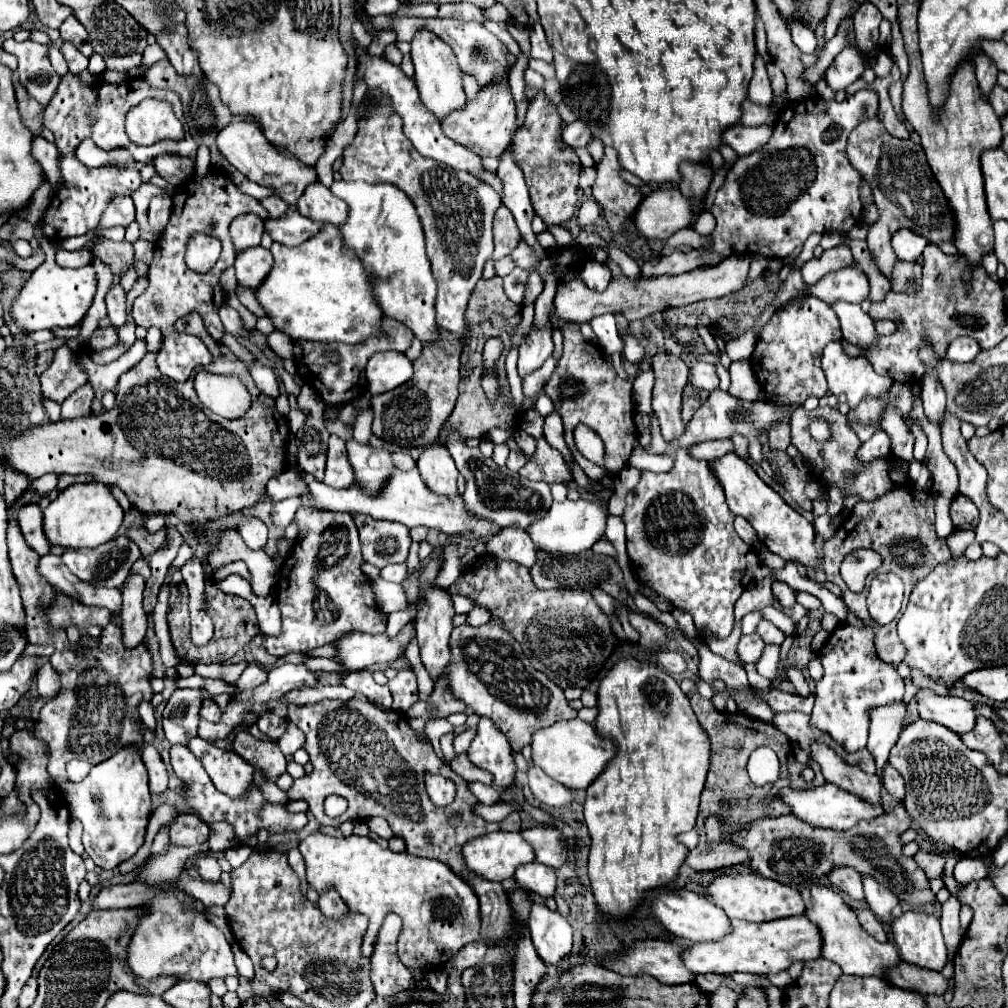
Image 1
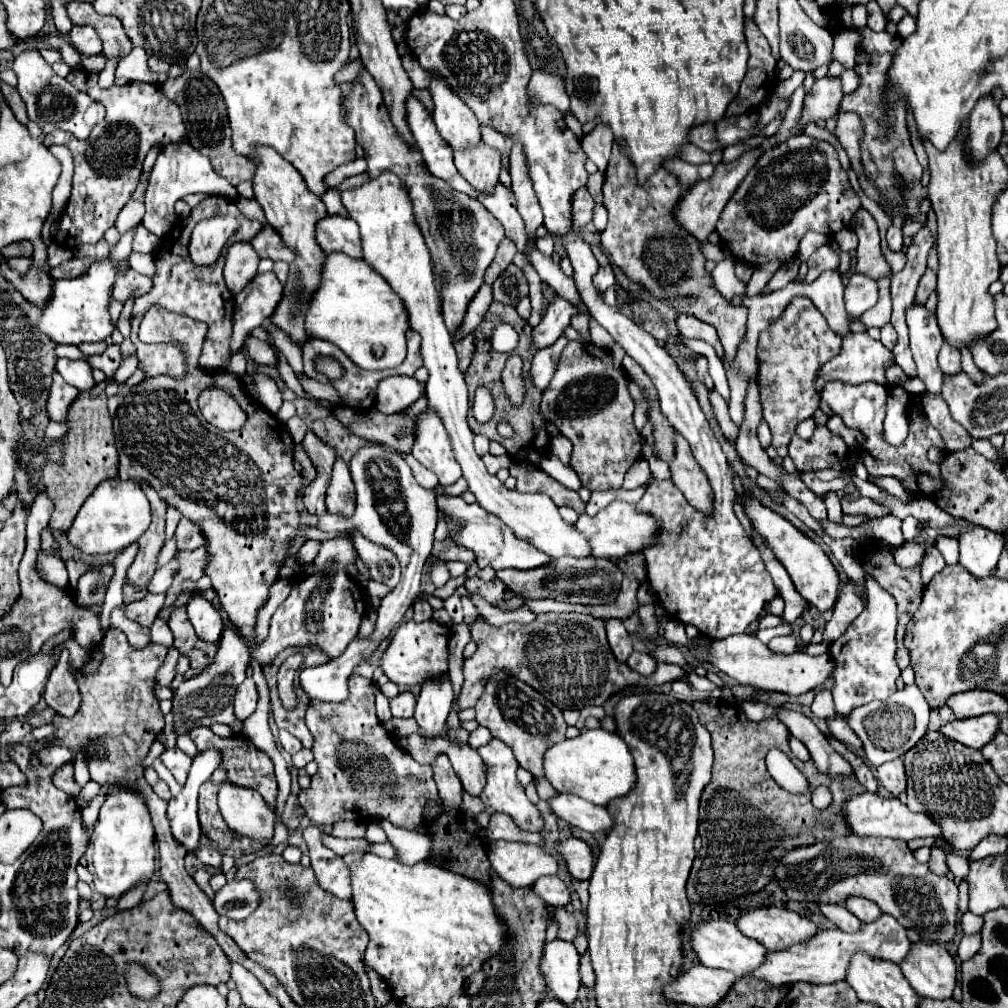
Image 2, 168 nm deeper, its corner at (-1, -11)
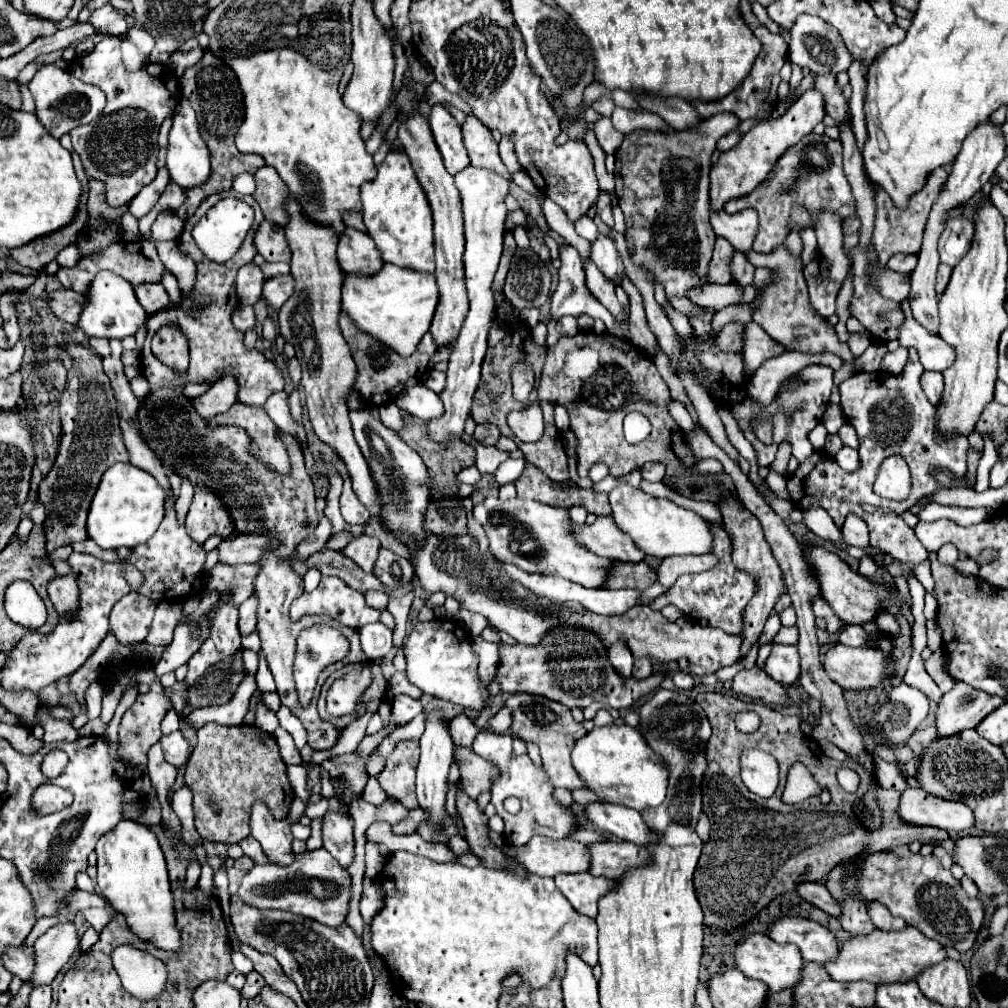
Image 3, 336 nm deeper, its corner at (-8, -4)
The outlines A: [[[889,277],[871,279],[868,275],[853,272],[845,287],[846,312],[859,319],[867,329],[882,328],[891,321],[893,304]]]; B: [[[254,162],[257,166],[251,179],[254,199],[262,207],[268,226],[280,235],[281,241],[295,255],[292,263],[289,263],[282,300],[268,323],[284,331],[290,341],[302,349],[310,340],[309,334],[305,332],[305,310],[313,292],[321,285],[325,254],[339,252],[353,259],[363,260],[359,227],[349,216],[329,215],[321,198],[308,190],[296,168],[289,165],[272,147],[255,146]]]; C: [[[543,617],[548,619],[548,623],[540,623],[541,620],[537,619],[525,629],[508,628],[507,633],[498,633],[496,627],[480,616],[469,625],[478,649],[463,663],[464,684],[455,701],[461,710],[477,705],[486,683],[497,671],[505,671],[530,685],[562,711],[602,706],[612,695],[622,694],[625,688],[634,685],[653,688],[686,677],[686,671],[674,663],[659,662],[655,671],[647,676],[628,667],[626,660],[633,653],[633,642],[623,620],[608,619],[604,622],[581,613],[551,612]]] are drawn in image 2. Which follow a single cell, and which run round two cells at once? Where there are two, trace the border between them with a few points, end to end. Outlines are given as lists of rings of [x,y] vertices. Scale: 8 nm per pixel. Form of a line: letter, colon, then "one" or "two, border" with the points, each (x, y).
A: two, border (877, 279), (878, 298), (858, 318)
B: two, border (328, 215), (315, 225), (314, 232), (316, 241), (325, 253)
C: two, border (605, 622), (604, 630), (611, 653), (620, 662), (625, 664)

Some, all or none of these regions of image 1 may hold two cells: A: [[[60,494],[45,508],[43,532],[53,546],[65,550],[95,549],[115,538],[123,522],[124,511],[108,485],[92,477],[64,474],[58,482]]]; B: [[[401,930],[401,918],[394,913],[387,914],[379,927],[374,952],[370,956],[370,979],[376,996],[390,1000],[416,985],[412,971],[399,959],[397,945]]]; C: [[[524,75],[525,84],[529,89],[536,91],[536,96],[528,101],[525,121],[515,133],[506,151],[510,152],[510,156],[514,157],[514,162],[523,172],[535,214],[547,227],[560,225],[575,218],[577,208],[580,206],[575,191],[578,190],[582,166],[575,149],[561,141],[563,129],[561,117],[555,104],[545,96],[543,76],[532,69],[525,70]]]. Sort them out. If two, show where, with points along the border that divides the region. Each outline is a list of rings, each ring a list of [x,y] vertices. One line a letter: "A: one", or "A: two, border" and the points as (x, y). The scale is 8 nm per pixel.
A: two, border (92, 480), (75, 482), (61, 491)
B: one
C: one

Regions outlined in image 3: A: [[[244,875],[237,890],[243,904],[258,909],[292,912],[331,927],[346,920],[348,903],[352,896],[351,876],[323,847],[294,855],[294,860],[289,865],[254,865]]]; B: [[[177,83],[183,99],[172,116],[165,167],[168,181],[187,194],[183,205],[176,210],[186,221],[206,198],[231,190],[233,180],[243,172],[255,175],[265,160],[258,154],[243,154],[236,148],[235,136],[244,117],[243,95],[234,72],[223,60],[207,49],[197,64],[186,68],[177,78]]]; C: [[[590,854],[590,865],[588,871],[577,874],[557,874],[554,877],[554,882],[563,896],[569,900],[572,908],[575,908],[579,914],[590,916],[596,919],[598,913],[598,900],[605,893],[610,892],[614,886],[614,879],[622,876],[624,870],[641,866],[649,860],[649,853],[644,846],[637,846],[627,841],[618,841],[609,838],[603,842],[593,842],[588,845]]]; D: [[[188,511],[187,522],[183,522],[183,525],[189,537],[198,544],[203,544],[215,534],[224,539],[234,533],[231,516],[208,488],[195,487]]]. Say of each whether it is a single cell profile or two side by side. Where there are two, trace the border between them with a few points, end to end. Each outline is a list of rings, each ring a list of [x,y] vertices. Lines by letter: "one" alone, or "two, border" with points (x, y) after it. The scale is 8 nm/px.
A: one
B: two, border (183, 98), (195, 112), (198, 131), (210, 155), (208, 177), (199, 185), (183, 190)
C: two, border (588, 870), (593, 875), (602, 875), (613, 879)
D: one

